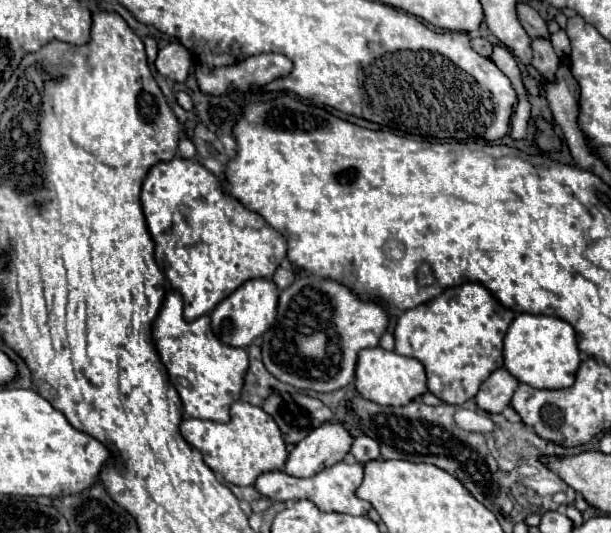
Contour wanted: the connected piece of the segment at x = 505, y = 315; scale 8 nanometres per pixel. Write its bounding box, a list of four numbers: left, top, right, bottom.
[395,282,515,406]

